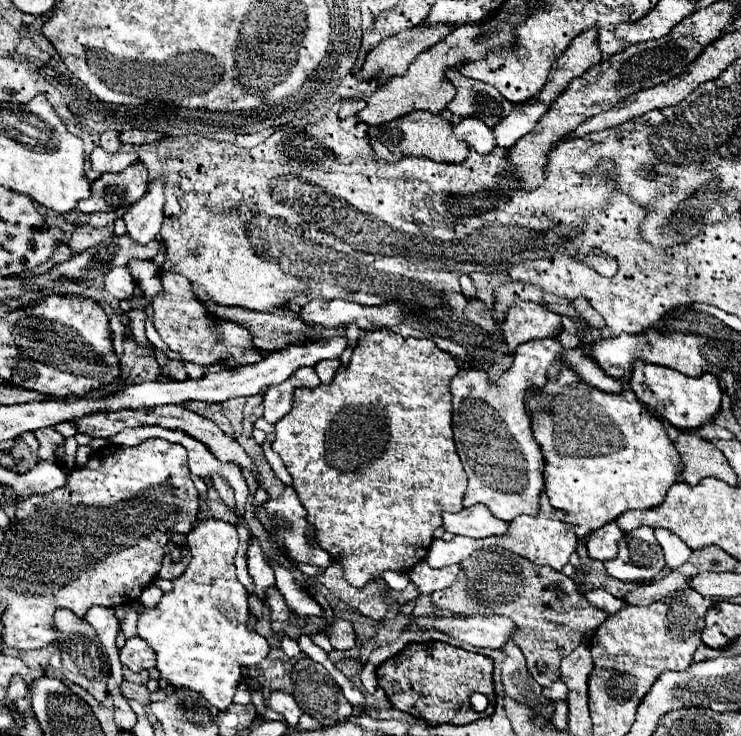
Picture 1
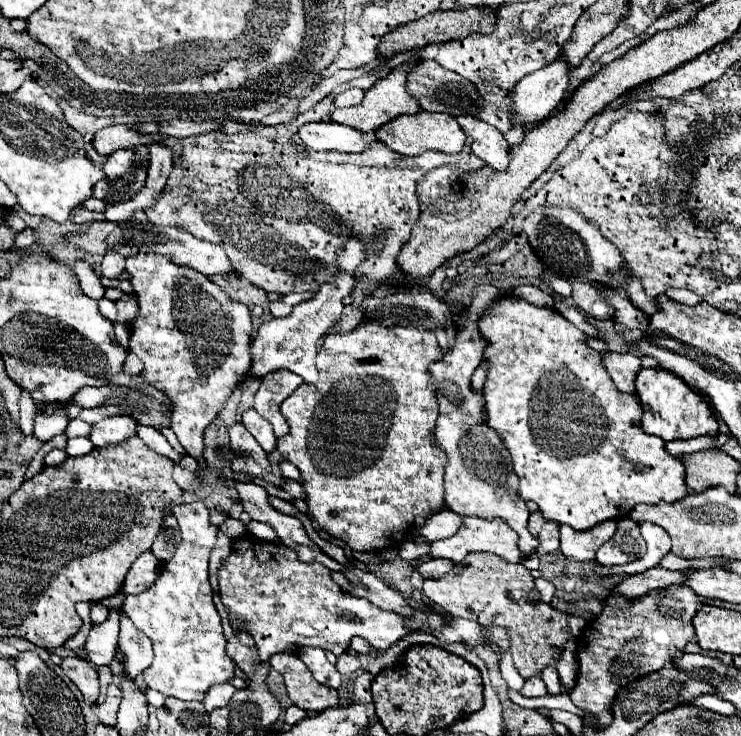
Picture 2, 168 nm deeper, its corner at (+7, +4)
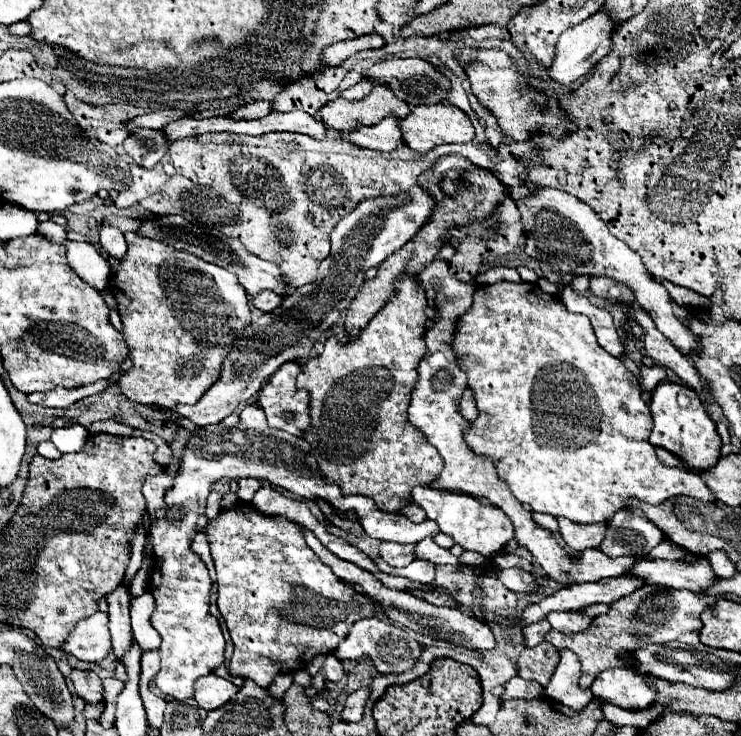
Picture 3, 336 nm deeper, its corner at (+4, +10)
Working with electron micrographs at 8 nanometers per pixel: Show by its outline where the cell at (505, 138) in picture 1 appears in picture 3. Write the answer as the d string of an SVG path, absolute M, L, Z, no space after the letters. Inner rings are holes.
M599 10L595 12L591 18L583 20L581 24L569 28L563 32L563 36L559 36L557 46L555 46L555 56L551 66L547 68L547 76L555 82L559 82L561 86L569 86L575 80L581 80L583 76L589 74L589 70L599 62L599 58L603 58L605 54L609 54L611 50L611 32L617 26L611 22L611 18L607 16L607 12Z

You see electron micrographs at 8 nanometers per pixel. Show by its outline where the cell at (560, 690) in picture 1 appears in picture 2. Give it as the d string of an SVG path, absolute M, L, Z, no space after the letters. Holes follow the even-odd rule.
M532 676L532 678L528 678L524 682L520 694L528 696L528 698L532 698L532 696L546 696L546 686L544 686L544 682L538 676Z

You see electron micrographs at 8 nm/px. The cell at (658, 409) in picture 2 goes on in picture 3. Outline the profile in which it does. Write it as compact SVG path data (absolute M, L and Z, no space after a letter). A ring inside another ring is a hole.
M659 382L657 388L651 392L649 408L653 414L653 430L651 430L649 442L653 446L663 446L679 454L685 460L687 470L701 472L711 468L717 462L721 454L721 436L693 388L687 388L675 382ZM679 398L687 398L687 404L681 404Z

